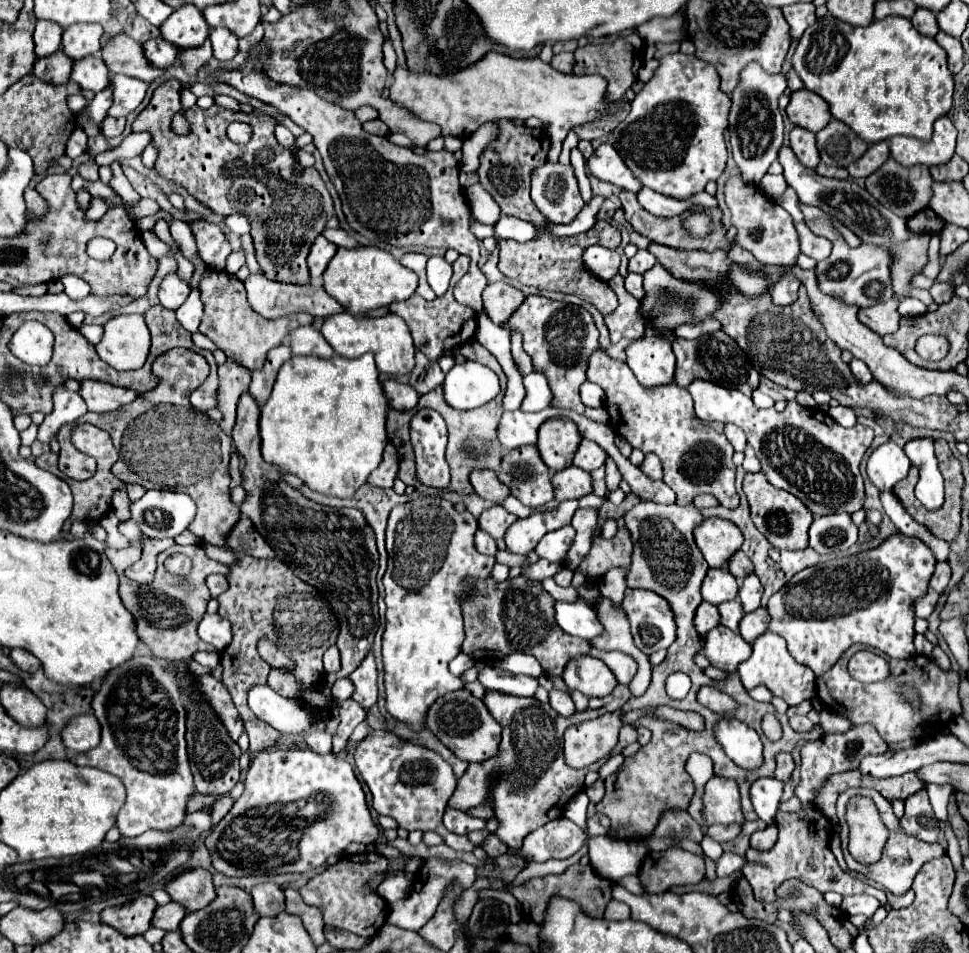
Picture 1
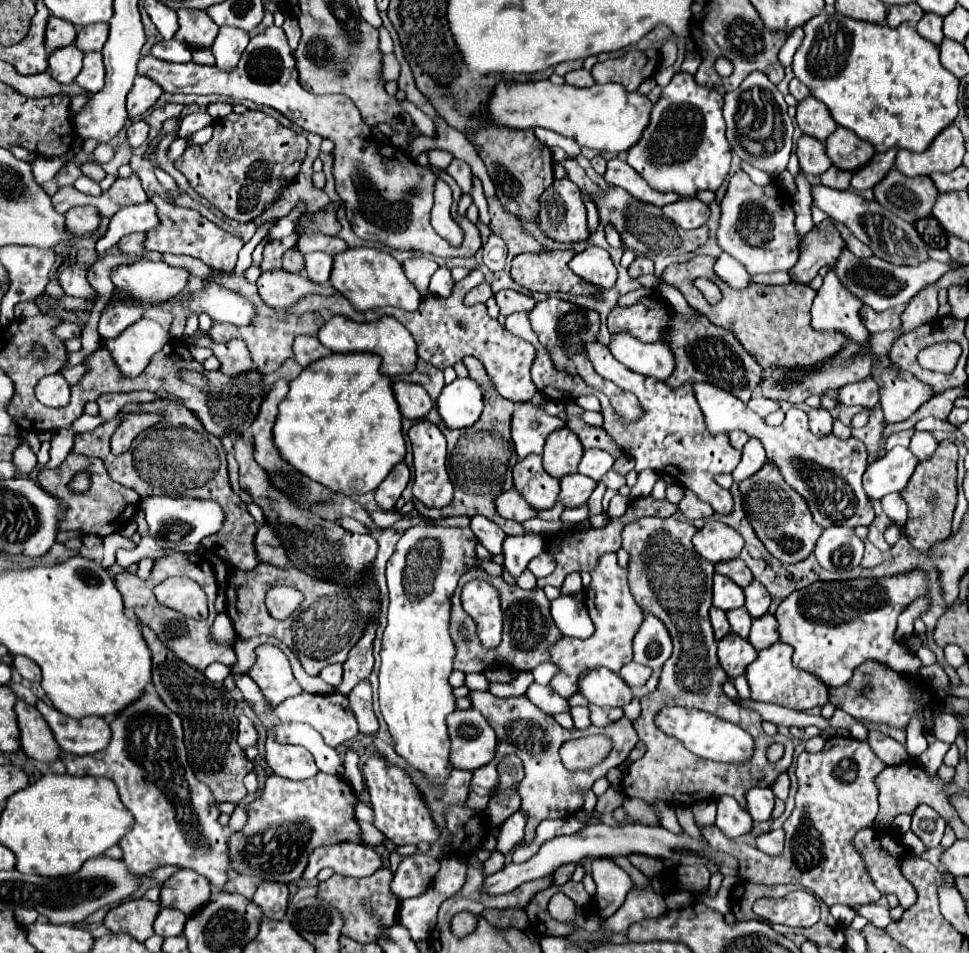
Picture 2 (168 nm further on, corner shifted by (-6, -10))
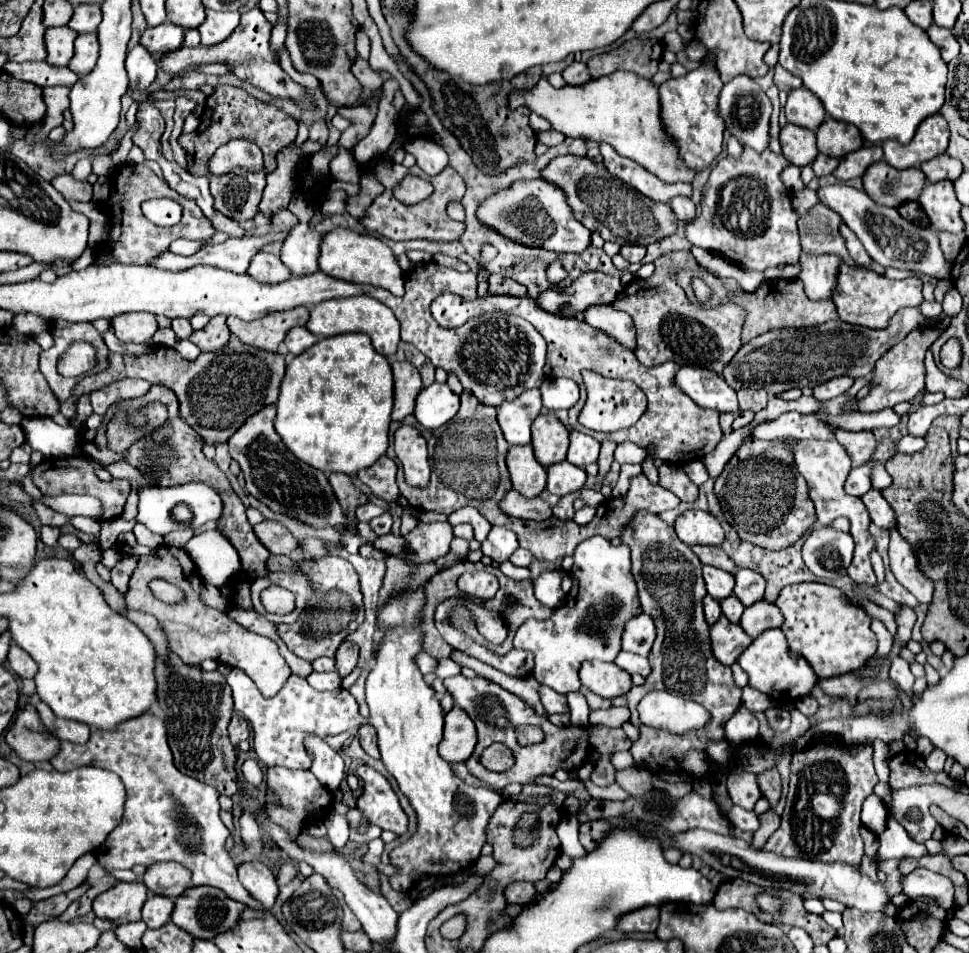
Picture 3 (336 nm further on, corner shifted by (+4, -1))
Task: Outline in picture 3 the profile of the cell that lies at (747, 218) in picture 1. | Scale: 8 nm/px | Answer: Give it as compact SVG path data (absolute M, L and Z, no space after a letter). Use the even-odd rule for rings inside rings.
M744 148L738 160L722 158L704 186L702 214L686 226L686 238L694 246L716 250L758 272L778 264L796 264L800 258L796 220L800 216L792 208L792 194L780 182L784 166L788 166L786 158L772 150L760 154Z

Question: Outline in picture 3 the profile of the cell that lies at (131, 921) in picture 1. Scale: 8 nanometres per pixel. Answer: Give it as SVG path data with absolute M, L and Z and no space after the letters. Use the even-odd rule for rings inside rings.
M118 882L114 888L102 892L94 900L94 914L98 918L110 920L114 926L130 924L140 920L140 910L148 898L148 888L138 884L126 884Z

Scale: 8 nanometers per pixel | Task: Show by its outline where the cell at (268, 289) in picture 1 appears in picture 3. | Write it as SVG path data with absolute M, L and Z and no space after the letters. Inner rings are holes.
M258 252L252 258L248 274L256 282L262 282L262 284L278 284L278 282L292 278L290 270L282 264L282 260L274 254L266 254L266 252Z

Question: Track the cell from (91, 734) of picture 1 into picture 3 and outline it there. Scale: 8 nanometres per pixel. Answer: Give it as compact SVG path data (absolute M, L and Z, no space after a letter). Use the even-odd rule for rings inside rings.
M40 702L36 706L38 714L40 714L40 720L42 724L60 740L68 740L72 744L84 744L88 742L90 738L90 728L82 722L76 722L76 720L64 720L64 718L58 718L44 702Z

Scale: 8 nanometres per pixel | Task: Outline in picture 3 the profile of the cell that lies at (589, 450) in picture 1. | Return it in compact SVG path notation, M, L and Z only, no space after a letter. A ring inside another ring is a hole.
M572 432L570 434L570 448L568 448L568 462L574 466L584 468L586 464L594 464L598 460L600 452L600 442L590 438L588 434L582 432Z

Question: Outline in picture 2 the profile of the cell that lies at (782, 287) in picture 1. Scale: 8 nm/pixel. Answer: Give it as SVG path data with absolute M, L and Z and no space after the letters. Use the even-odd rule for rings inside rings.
M830 219L814 227L800 243L800 259L790 271L794 283L810 283L824 265L836 265L842 255L844 239Z

